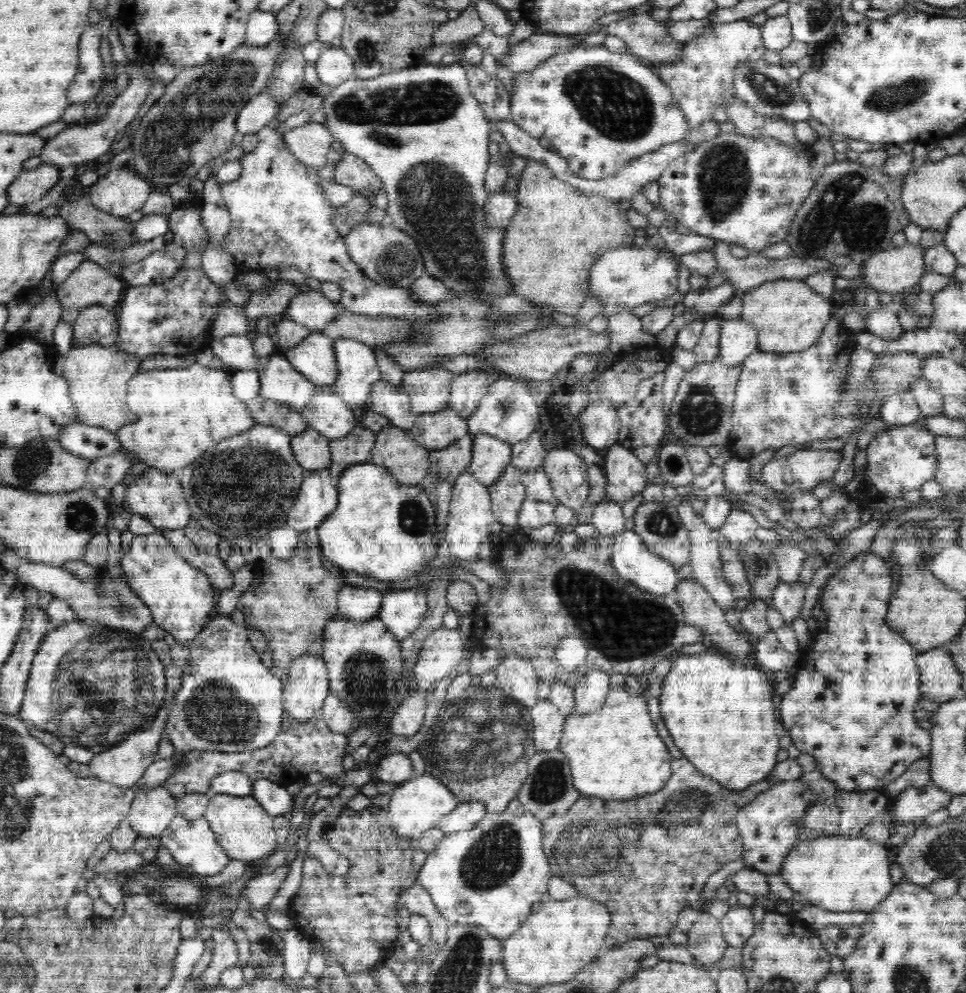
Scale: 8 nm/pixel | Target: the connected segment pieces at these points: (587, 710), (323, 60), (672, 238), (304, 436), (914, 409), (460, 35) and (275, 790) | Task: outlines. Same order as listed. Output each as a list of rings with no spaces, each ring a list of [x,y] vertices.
[[[592,670],[584,674],[572,687],[574,690],[574,713],[592,714],[602,708],[610,690],[610,675],[604,671]]]
[[[325,45],[315,65],[324,85],[336,88],[345,80],[354,78],[354,61],[341,46]]]
[[[664,223],[658,227],[658,234],[668,245],[668,249],[674,255],[683,255],[696,250],[711,250],[714,248],[715,239],[702,236],[698,233],[680,234],[676,232],[670,223]]]
[[[309,427],[304,433],[292,437],[291,449],[300,467],[308,472],[317,471],[330,467],[330,442],[326,436]]]
[[[902,391],[885,397],[880,417],[884,418],[885,422],[892,423],[894,427],[914,423],[923,417],[923,414],[911,392]]]
[[[470,3],[460,13],[456,20],[449,20],[436,28],[432,35],[434,45],[460,43],[484,32],[484,22],[480,19],[474,3]]]
[[[266,779],[255,780],[251,795],[271,816],[283,816],[286,812],[293,811],[294,799],[292,799],[292,795],[286,787],[275,782]]]

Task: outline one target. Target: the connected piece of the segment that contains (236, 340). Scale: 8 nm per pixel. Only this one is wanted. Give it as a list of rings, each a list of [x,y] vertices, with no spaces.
[[[252,335],[226,336],[220,339],[213,339],[213,354],[230,366],[232,371],[258,369],[262,366],[261,358],[256,355]]]

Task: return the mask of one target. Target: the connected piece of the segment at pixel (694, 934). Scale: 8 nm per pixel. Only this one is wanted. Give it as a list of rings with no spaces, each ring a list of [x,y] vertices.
[[[704,911],[686,934],[688,935],[686,948],[697,965],[713,972],[713,964],[717,964],[728,948],[719,920]]]

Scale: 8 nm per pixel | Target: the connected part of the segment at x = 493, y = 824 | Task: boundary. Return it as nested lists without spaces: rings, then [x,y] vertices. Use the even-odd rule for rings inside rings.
[[[506,811],[486,812],[471,829],[448,833],[437,848],[428,853],[420,868],[418,883],[429,893],[438,913],[449,925],[472,925],[484,929],[490,936],[504,941],[510,938],[531,914],[534,902],[539,902],[548,890],[552,878],[547,856],[543,850],[542,822],[526,811],[515,815]]]

